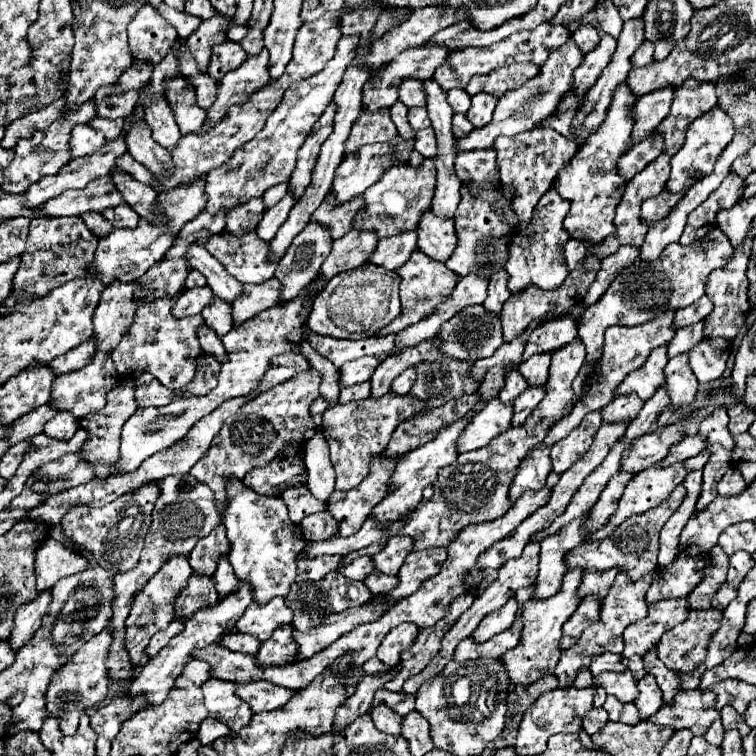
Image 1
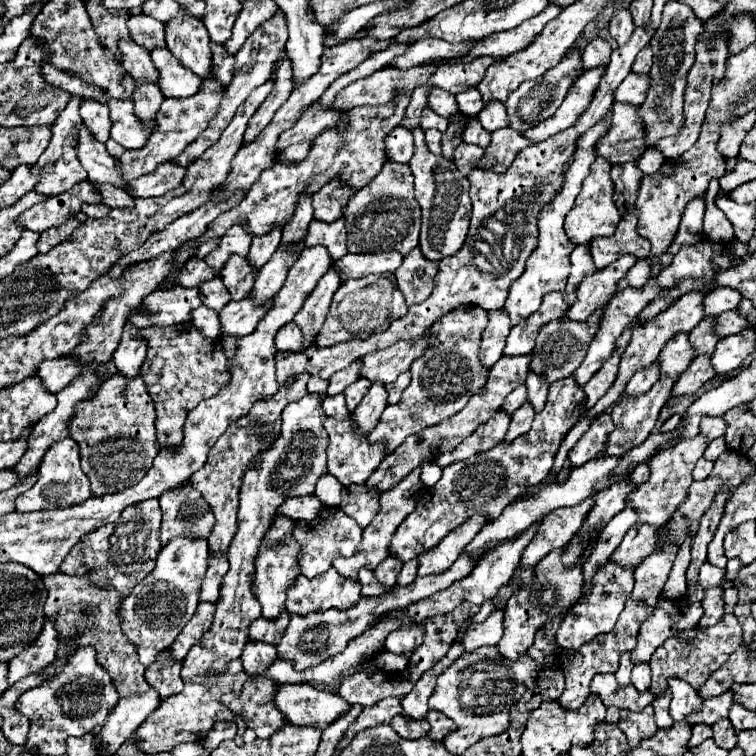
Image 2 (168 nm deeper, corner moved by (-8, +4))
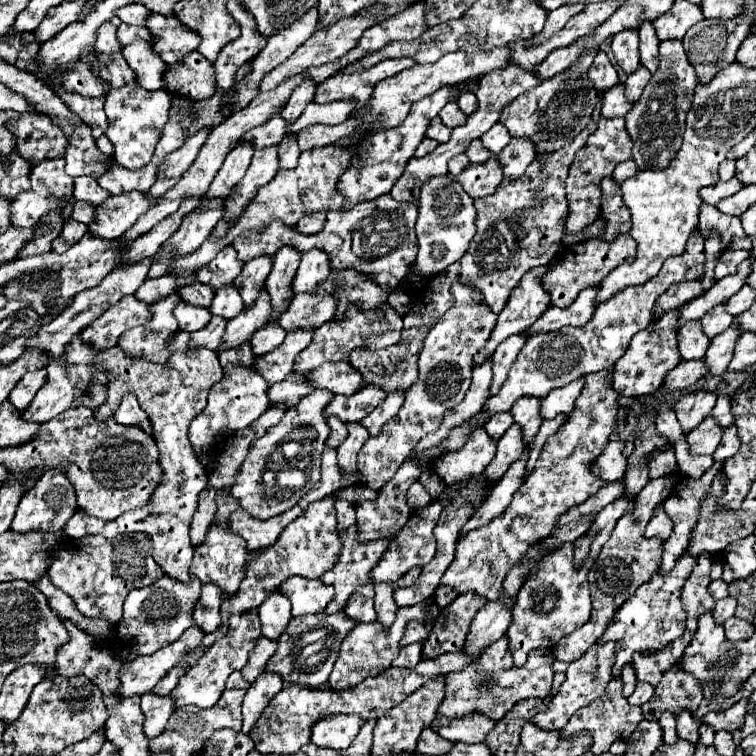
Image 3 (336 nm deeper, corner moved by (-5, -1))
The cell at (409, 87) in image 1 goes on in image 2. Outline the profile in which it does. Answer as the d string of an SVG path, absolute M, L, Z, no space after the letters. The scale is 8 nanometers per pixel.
M431 88L429 96L427 96L427 104L429 104L429 108L433 108L439 116L445 116L445 118L449 118L449 116L453 116L453 114L459 112L455 96L449 94L449 92L445 92L445 90L441 90L441 88Z

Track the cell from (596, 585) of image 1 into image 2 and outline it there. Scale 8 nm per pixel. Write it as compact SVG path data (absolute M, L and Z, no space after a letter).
M637 524L635 528L629 528L627 536L619 544L619 548L611 554L609 562L623 564L625 568L627 566L635 568L635 564L639 564L645 556L653 552L653 548L656 548L658 529L657 526L649 524Z

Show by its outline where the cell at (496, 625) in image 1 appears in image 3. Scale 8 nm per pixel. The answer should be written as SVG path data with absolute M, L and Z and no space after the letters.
M462 651L444 653L444 655L434 657L434 659L422 659L414 669L390 667L388 671L380 673L378 677L368 677L360 685L344 689L340 693L330 691L330 689L308 689L308 687L300 687L300 685L290 685L290 687L282 689L270 701L270 705L266 707L262 717L254 723L250 737L254 739L256 749L260 753L294 755L300 751L302 745L310 743L310 733L312 733L310 727L316 721L330 717L330 715L338 715L338 713L356 713L364 719L378 719L388 709L402 703L408 695L412 695L422 685L426 685L428 681L432 681L436 677L446 677L448 673L454 673L454 671L462 671L464 667L468 667L468 663L472 663L472 659L466 657Z

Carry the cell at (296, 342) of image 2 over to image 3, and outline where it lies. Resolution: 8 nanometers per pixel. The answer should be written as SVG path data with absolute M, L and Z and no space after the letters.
M266 323L260 329L256 329L256 333L252 333L250 337L250 345L252 345L252 353L256 355L264 355L272 349L276 349L286 337L286 331L278 325L278 323Z

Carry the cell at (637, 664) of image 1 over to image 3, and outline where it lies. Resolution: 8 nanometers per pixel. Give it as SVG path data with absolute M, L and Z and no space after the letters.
M638 683L636 685L636 691L628 697L628 701L632 705L644 705L646 701L650 701L650 697L654 695L654 687L648 685L648 683Z

